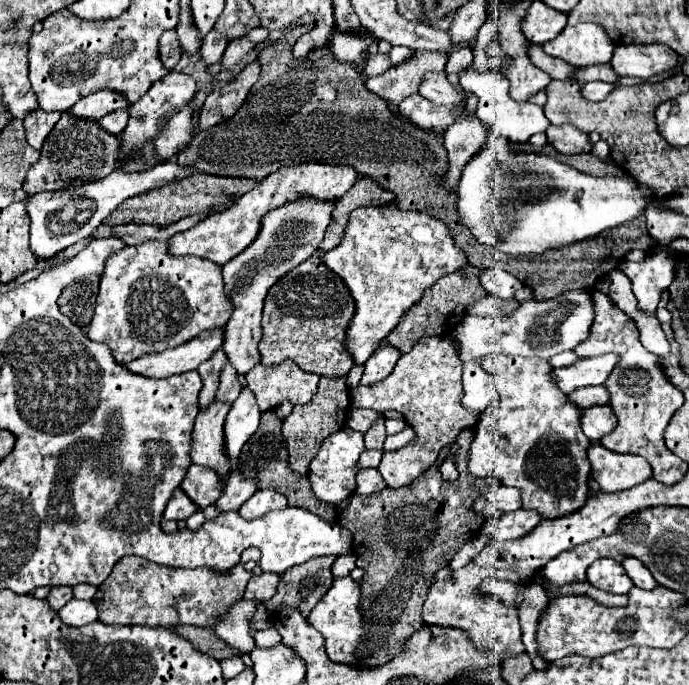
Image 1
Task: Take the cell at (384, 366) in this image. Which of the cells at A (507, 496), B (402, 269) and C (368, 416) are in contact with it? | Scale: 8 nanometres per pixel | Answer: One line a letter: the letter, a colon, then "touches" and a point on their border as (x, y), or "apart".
A: apart
B: touches (373, 351)
C: apart

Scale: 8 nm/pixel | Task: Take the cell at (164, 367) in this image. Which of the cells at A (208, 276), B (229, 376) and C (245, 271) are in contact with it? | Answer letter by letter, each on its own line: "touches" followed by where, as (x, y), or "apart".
A: touches (174, 347)
B: apart
C: touches (223, 338)

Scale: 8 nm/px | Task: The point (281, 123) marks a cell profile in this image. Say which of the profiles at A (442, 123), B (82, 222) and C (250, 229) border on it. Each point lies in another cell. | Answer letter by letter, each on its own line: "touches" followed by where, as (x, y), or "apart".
A: touches (418, 125)
B: touches (186, 164)
C: touches (312, 161)

